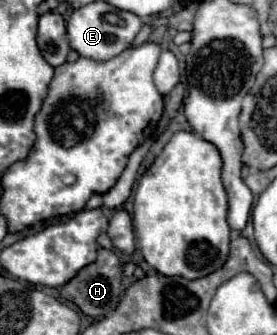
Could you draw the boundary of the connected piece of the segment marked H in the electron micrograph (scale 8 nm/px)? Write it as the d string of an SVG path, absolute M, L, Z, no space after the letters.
M100 248L98 258L84 266L72 280L68 280L64 286L60 286L60 296L72 304L76 304L86 316L98 318L110 314L118 306L118 298L122 292L122 264L114 250Z

